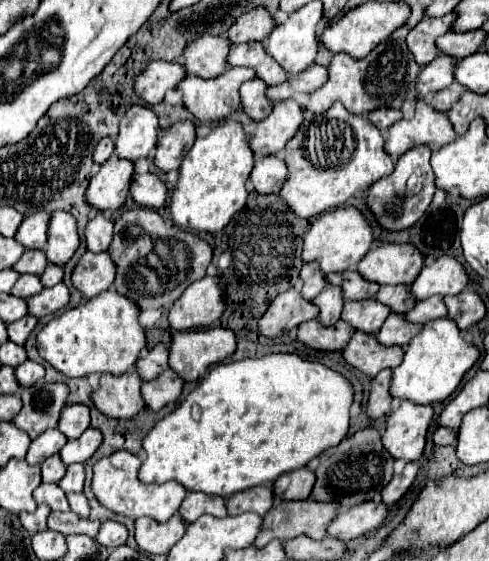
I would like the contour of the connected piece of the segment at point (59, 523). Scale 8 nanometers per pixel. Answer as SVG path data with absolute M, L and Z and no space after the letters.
M52 512L48 516L48 528L62 532L64 536L68 534L86 534L96 538L98 530L100 530L100 520L88 520L88 518L80 518L74 512Z

